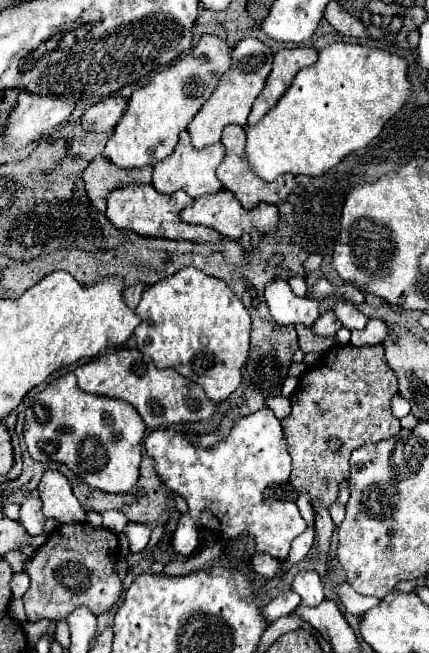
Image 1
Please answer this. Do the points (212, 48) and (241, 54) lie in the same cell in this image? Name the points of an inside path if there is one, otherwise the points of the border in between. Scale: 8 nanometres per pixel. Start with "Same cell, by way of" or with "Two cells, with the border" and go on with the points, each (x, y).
Two cells, with the border (189, 124), (194, 115), (201, 109), (201, 106), (211, 97), (218, 79), (232, 66), (231, 49)

